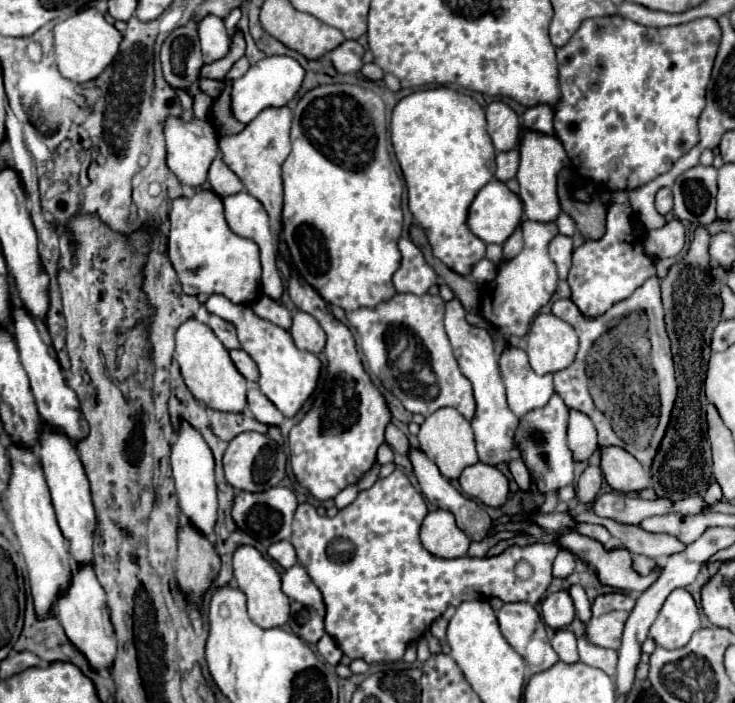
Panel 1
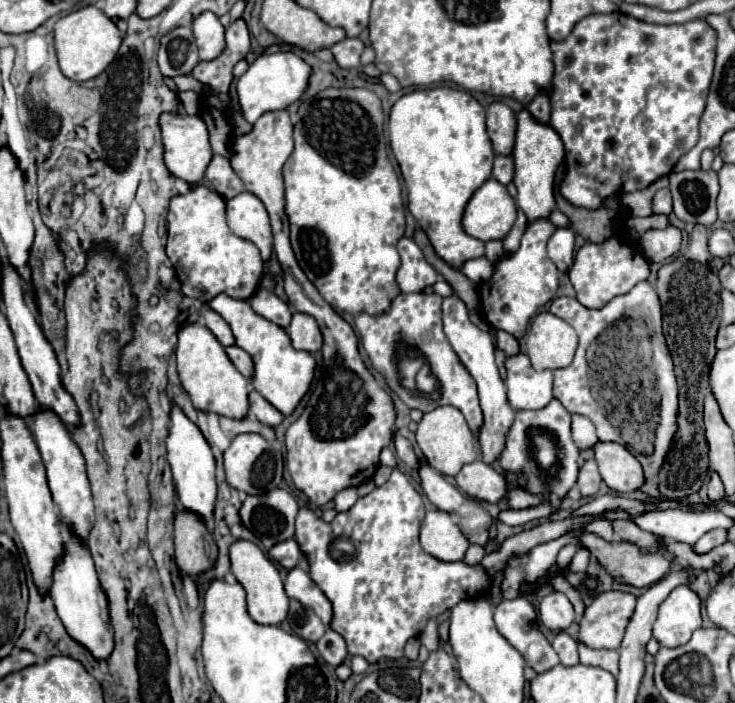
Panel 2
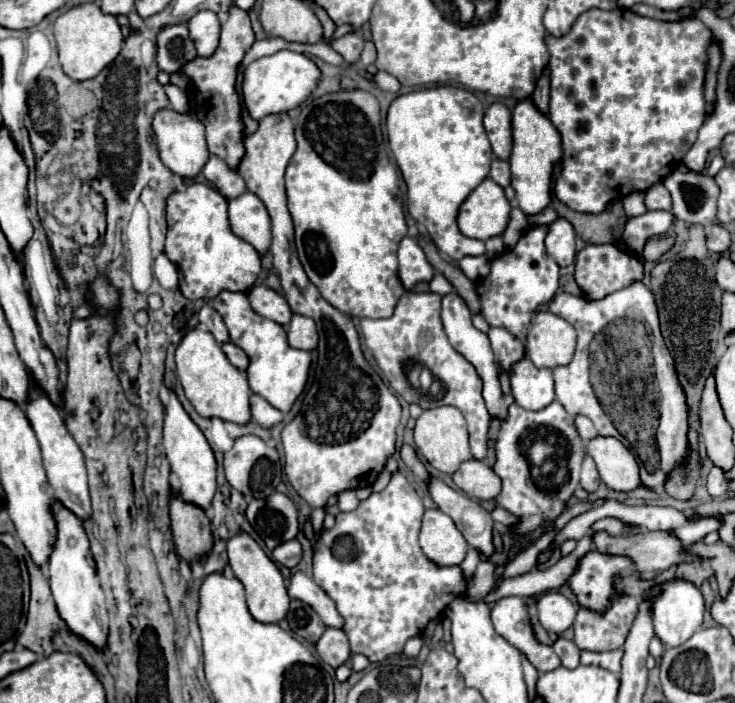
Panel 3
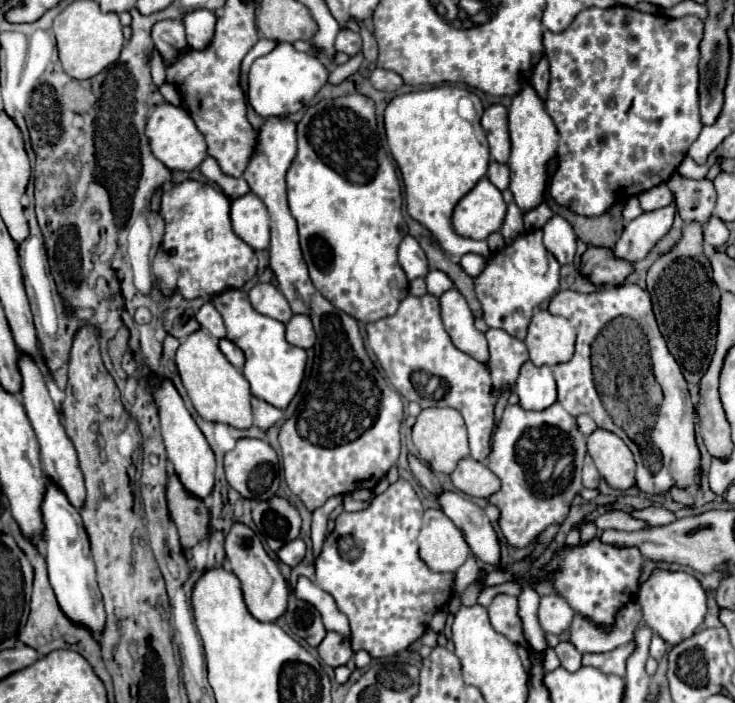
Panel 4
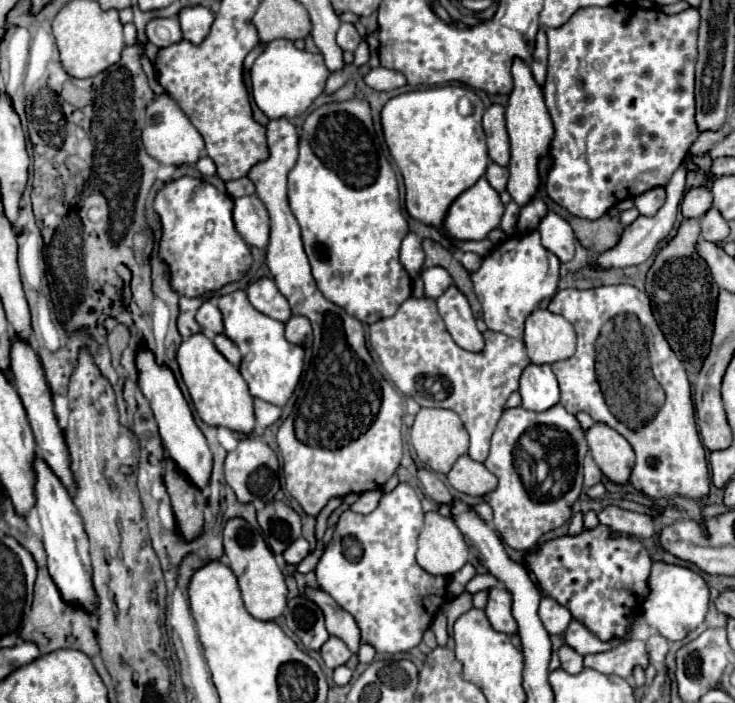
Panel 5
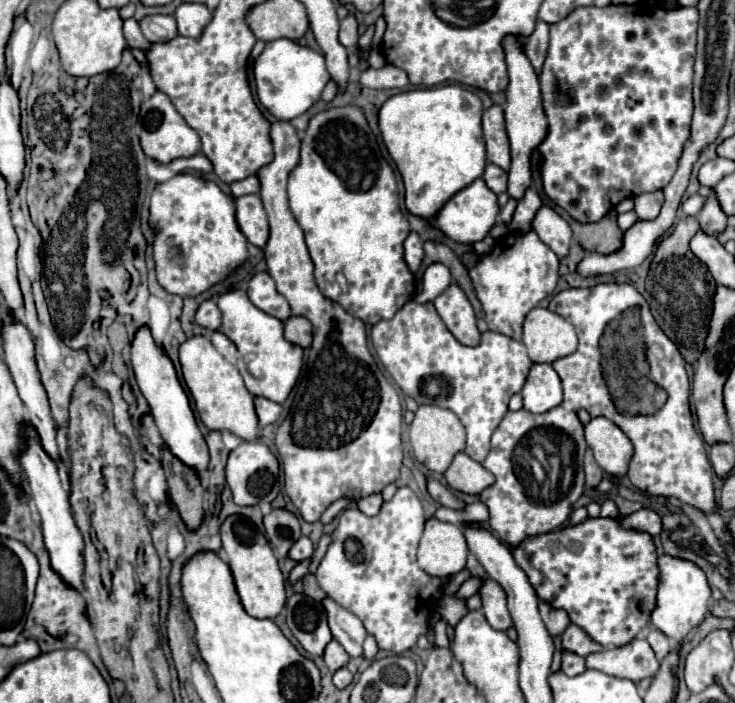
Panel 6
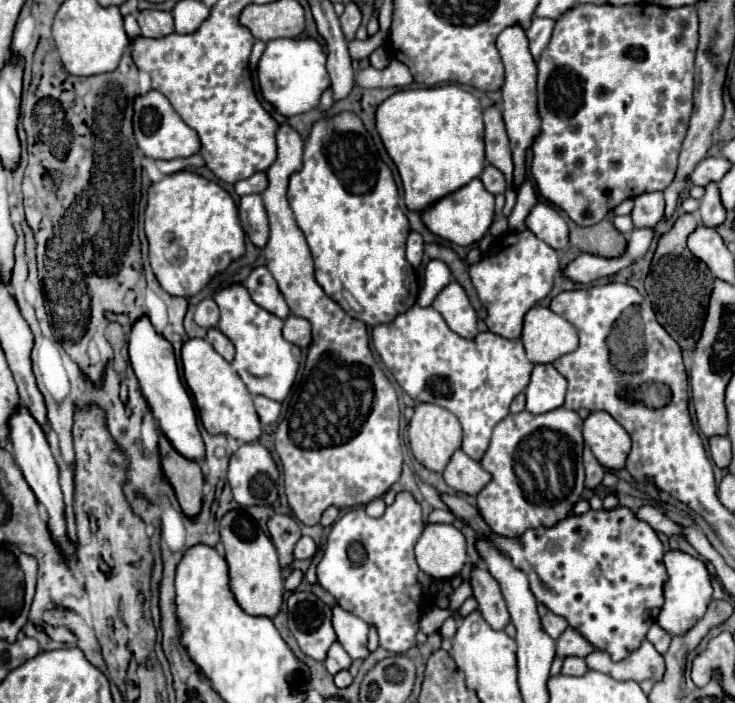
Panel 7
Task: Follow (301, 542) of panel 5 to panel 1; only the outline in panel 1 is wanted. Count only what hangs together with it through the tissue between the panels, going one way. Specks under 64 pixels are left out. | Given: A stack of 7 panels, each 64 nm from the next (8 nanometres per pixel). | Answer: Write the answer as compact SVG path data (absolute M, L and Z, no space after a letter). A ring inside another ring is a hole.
M284 540L284 542L276 542L276 544L272 544L270 548L268 548L268 554L270 554L270 558L274 558L282 568L292 568L298 560L296 560L296 550L292 548L292 544L288 542L288 540Z

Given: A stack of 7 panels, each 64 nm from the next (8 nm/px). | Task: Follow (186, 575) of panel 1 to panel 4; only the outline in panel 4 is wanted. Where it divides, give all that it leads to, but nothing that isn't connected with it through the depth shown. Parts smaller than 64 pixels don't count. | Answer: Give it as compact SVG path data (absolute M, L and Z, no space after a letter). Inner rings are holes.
M176 474L168 476L166 498L170 516L178 528L182 548L192 548L206 538L208 532L208 510L202 498L192 496Z

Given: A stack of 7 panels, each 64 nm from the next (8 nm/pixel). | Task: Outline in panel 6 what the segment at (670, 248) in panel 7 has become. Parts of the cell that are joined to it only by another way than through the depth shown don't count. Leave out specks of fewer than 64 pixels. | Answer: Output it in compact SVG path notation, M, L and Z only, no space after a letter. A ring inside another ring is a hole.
M694 216L680 218L674 232L658 244L646 278L646 292L650 294L650 308L658 326L678 346L680 354L690 364L694 364L704 350L704 338L708 334L708 322L712 314L712 298L716 292L712 274L688 248L690 238L698 230L700 224Z

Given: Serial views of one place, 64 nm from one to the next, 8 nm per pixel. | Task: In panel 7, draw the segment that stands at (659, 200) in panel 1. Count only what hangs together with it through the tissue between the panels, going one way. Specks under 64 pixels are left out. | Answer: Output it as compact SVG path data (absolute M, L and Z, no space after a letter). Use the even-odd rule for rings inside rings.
M646 192L634 198L632 222L636 228L652 228L664 216L664 194L662 192Z

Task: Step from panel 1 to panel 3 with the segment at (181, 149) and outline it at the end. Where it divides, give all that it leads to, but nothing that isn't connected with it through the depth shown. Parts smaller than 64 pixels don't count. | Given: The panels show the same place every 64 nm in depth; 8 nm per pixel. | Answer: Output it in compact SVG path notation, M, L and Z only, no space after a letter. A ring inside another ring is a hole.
M164 108L164 110L156 112L156 116L152 120L152 132L156 136L160 160L174 174L180 174L184 178L194 178L202 170L206 160L210 158L208 146L206 146L206 140L204 140L204 126L190 114L180 114L176 110Z

